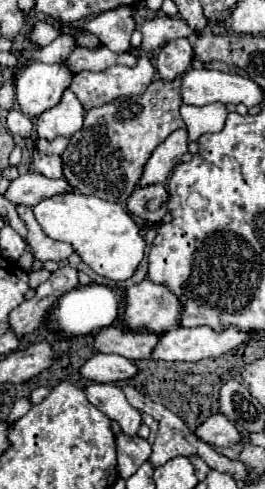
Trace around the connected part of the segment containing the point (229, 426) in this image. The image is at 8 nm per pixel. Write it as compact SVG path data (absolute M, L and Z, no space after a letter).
M214 414L210 418L206 418L194 432L202 442L216 446L216 448L226 448L226 446L234 446L242 440L242 434L234 428L234 424L230 420L226 420L226 416L222 414Z

